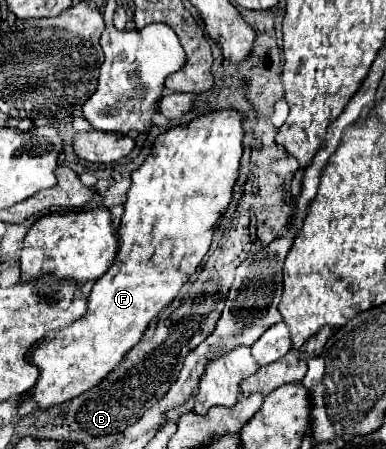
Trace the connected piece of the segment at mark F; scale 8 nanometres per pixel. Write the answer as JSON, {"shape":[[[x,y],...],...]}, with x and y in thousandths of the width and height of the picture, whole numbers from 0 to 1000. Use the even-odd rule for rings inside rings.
{"shape":[[[560,243],[513,256],[487,278],[456,278],[415,296],[363,376],[342,385],[342,412],[321,452],[306,510],[306,563],[290,595],[244,630],[218,706],[166,733],[130,737],[83,773],[83,804],[104,817],[98,853],[73,871],[98,906],[124,911],[254,857],[368,755],[383,719],[451,670],[472,635],[523,586],[549,541],[554,501],[591,465],[622,385],[632,256],[611,243]]]}

